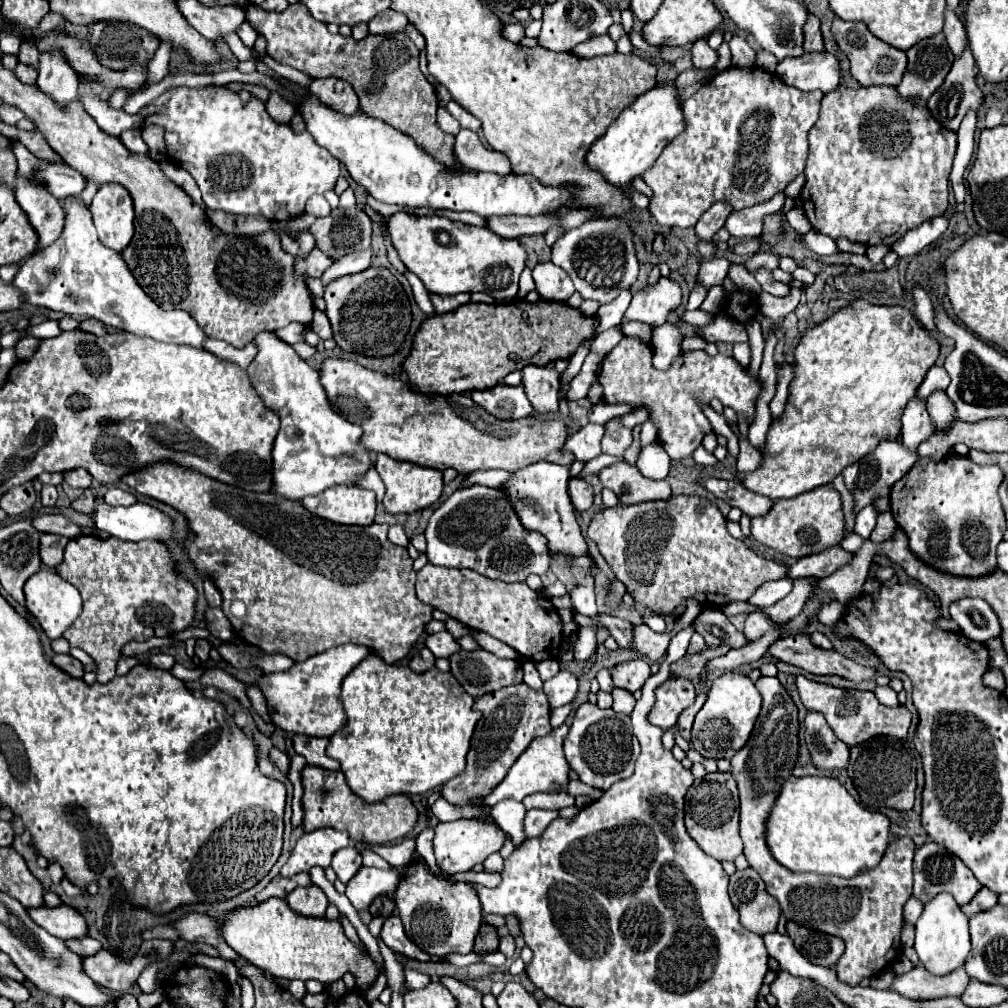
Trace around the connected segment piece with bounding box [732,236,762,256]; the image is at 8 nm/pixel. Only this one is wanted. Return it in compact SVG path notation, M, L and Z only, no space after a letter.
M760 236L758 238L752 238L752 240L746 240L746 242L738 242L732 250L740 256L748 256L748 254L756 254L760 250Z

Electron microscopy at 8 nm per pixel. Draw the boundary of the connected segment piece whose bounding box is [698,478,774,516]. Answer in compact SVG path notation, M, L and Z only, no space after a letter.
M700 478L698 484L714 494L716 498L726 500L730 506L740 508L748 516L764 516L772 508L772 500L748 490L740 480L722 480L722 478Z

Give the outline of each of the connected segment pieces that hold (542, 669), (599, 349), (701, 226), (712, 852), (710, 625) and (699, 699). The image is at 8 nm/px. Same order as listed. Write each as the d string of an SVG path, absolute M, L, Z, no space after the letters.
M557 659L544 660L537 665L537 670L542 680L546 680L547 677L554 677L559 671L559 661Z
M610 328L610 330L606 330L606 332L596 336L596 340L592 342L590 350L596 352L596 354L608 354L610 348L614 348L620 342L620 336L622 336L622 332L618 328Z
M716 202L708 208L706 214L700 216L700 220L696 222L696 236L700 240L710 240L726 222L728 214L732 212L732 206L730 204L724 204L724 202Z
M712 772L704 780L696 780L686 792L686 830L690 838L712 858L724 862L742 854L738 836L738 790L730 772Z
M704 608L696 618L696 632L700 632L708 646L728 644L730 648L742 648L750 644L742 632L734 628L734 624L722 614L720 608Z
M702 692L702 694L698 694L698 696L696 696L696 702L694 702L690 708L686 708L686 710L680 714L680 718L678 718L680 734L682 734L682 738L684 738L686 742L690 742L690 730L692 730L694 716L696 716L696 712L702 708L704 700L706 700L706 694L704 694L704 692Z

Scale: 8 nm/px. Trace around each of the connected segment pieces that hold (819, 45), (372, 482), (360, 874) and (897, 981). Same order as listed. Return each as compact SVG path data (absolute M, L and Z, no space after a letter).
M810 14L808 24L804 26L804 52L824 52L820 20Z
M370 468L366 474L362 474L362 476L354 482L354 486L360 486L360 488L366 488L366 490L376 492L378 504L380 504L382 498L384 498L384 482L380 480L380 476L378 476L378 472L376 472L374 468Z
M362 866L354 874L354 878L346 884L346 896L350 898L356 910L362 910L368 908L376 896L384 892L394 892L396 886L398 886L398 876L394 872Z
M916 966L906 974L896 974L890 990L902 994L908 1000L936 1000L946 996L960 996L968 984L968 974L964 968L948 976L934 976L924 966Z

